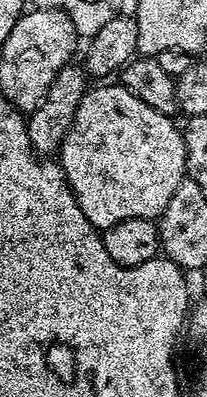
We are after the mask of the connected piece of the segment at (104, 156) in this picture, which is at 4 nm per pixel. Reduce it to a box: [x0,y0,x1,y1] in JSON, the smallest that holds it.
[59,86,187,229]

